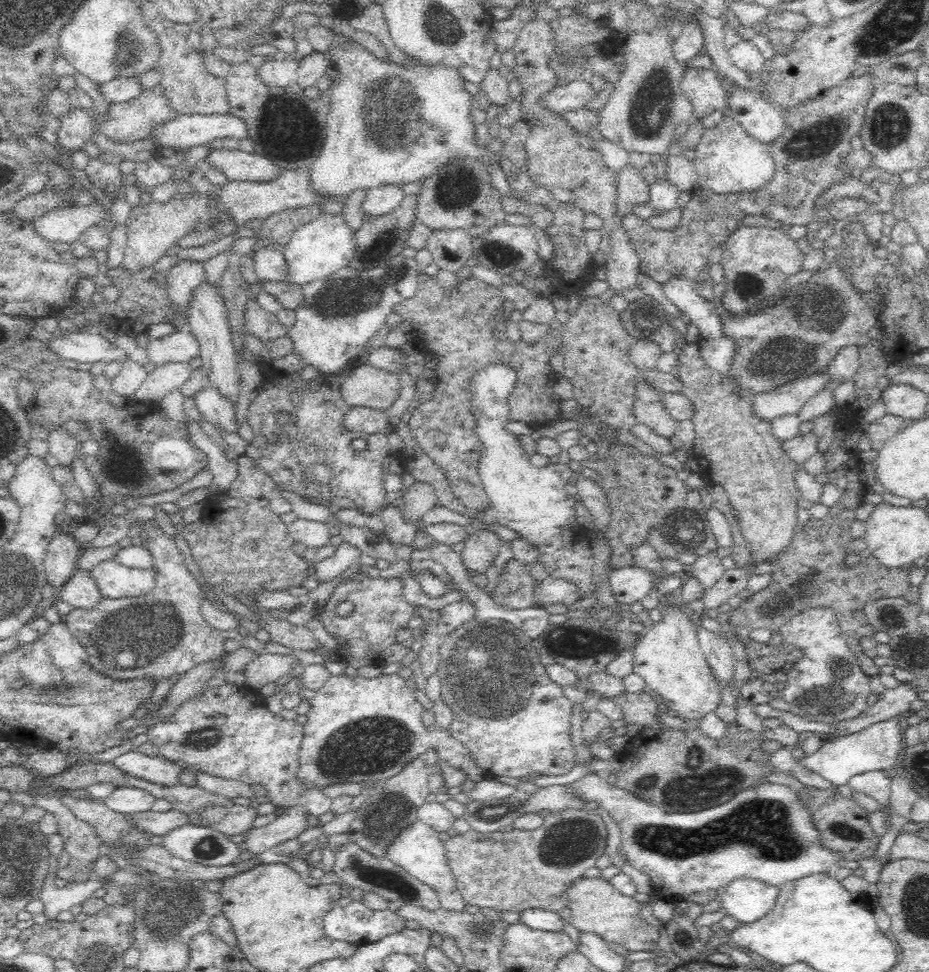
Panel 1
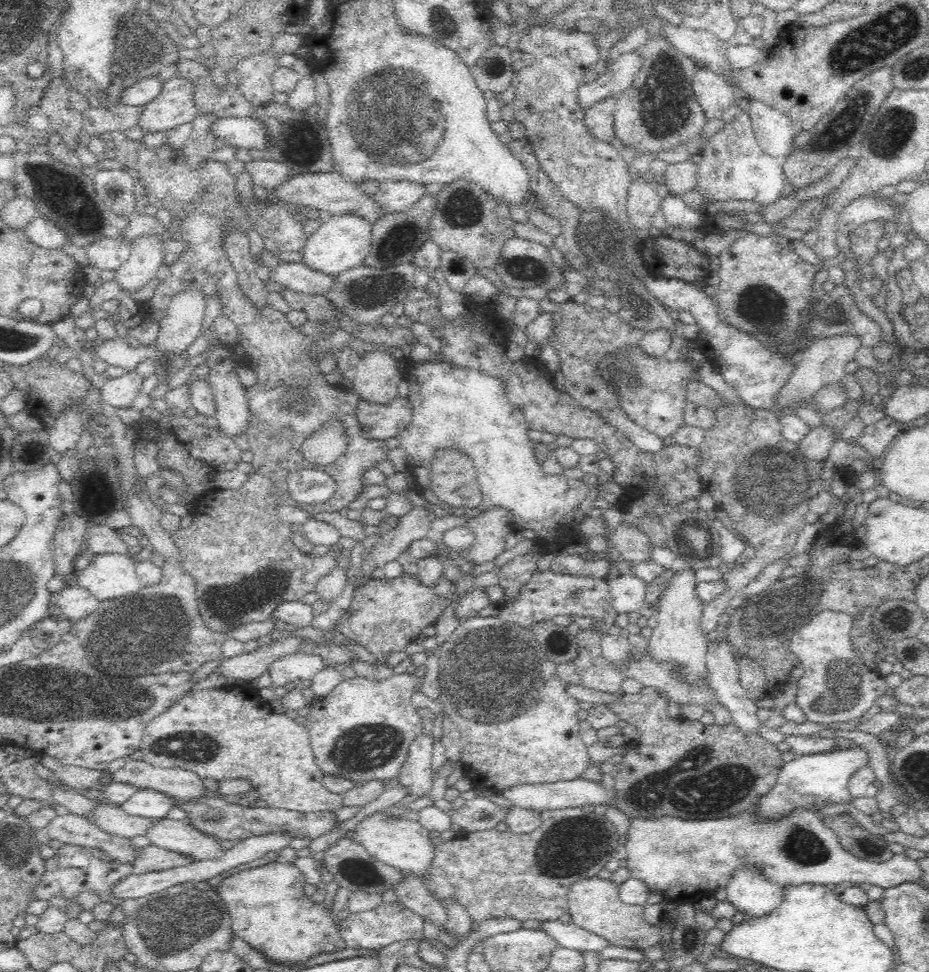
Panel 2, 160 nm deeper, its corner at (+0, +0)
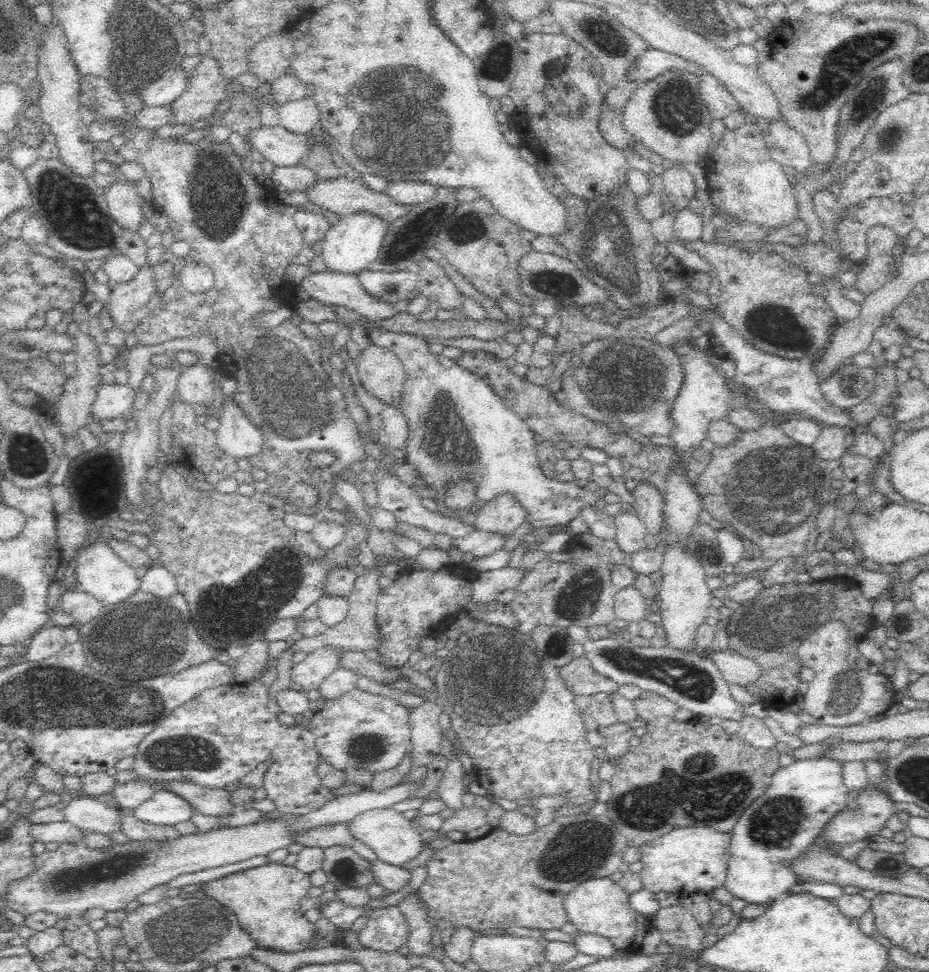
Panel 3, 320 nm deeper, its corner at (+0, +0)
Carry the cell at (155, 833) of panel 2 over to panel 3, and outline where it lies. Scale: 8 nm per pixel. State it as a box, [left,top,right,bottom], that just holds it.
[118,812,179,840]

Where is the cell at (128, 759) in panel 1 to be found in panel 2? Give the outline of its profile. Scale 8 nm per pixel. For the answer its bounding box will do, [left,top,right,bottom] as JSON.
[109,760,209,804]

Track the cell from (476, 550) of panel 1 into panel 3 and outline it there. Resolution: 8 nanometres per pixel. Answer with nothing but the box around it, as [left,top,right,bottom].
[476,492,527,534]

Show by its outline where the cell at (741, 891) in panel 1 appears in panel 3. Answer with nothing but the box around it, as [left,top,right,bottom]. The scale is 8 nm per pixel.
[723,757,849,908]

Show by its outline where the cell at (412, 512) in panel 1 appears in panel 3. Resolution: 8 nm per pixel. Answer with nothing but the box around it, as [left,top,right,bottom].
[288,567,384,654]

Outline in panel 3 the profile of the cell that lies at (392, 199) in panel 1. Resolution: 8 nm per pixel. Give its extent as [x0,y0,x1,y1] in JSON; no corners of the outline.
[385,177,437,206]

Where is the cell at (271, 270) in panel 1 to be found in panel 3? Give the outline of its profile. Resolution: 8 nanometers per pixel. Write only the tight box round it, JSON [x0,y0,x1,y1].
[299,271,400,323]

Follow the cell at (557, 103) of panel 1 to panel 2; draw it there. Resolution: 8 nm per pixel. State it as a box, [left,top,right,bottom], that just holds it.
[578,51,643,108]

